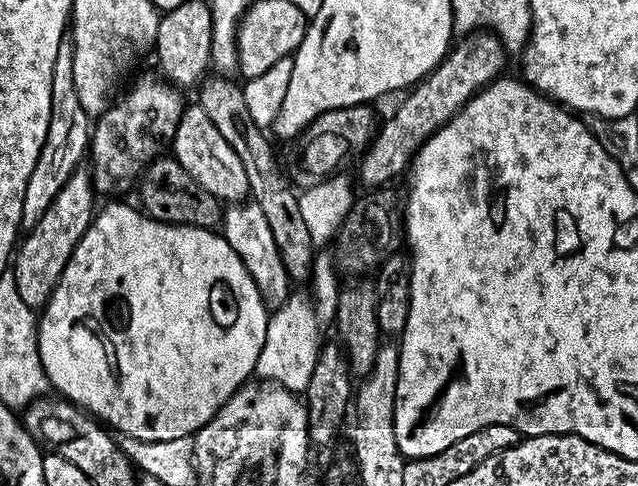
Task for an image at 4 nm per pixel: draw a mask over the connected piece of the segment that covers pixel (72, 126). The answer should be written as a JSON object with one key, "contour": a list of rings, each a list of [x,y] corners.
{"contour":[[[65,37],[58,45],[58,57],[54,57],[50,129],[46,129],[46,141],[42,145],[42,153],[38,153],[38,165],[34,165],[30,181],[26,181],[26,197],[22,197],[21,228],[34,226],[42,213],[50,209],[50,201],[54,201],[58,189],[62,189],[76,168],[85,162],[89,142],[90,117],[79,104],[78,93],[74,90],[74,49],[71,38]]]}

